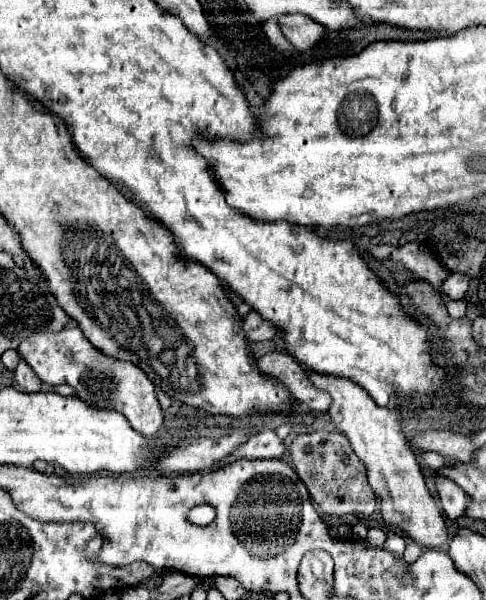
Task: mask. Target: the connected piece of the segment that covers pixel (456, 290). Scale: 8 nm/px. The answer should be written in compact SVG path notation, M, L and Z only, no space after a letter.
M451 272L441 284L441 292L451 300L459 300L467 292L467 288L469 288L469 278L461 272Z

